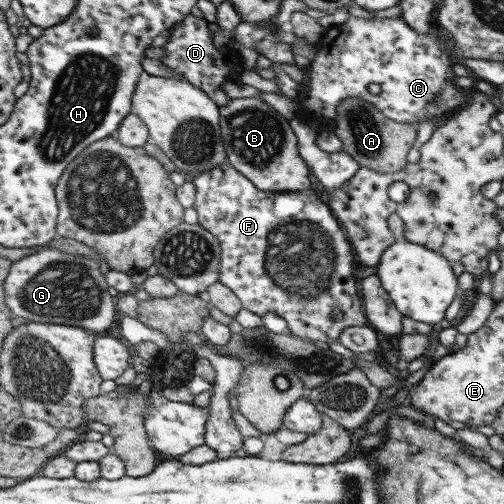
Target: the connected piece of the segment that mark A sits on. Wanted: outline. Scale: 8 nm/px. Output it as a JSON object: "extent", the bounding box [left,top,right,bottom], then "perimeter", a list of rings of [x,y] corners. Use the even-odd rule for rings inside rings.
{"extent":[331,97,416,173],"perimeter":[[[347,97],[336,104],[337,116],[331,131],[342,144],[342,149],[353,157],[361,167],[375,169],[380,173],[398,171],[404,167],[408,150],[415,145],[416,128],[414,124],[401,124],[389,120],[361,97]]]}

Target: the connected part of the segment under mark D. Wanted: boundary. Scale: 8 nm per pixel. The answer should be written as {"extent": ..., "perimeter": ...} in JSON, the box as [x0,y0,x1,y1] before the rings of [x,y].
{"extent":[161,15,245,105],"perimeter":[[[188,15],[185,17],[185,21],[177,23],[171,31],[168,31],[172,36],[162,47],[166,52],[161,62],[174,72],[183,75],[185,80],[191,84],[204,89],[213,100],[216,100],[218,105],[224,105],[233,99],[229,99],[223,91],[223,82],[229,80],[237,82],[240,72],[243,72],[245,68],[240,65],[235,45],[229,45],[223,49],[217,48],[212,35],[214,27],[215,24],[207,21],[206,18],[201,19]]]}

